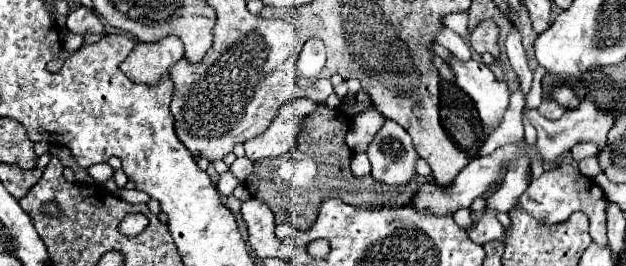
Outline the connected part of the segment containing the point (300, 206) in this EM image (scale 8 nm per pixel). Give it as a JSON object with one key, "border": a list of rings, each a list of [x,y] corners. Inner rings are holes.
{"border":[[[320,105],[304,123],[304,129],[298,137],[298,145],[294,151],[286,153],[284,157],[264,159],[254,163],[252,175],[246,179],[246,189],[252,197],[266,201],[276,217],[276,223],[288,221],[300,231],[310,229],[314,217],[318,215],[318,207],[326,197],[338,197],[348,205],[358,205],[366,209],[380,209],[380,207],[402,207],[414,197],[418,185],[430,181],[416,175],[408,185],[402,187],[386,187],[376,183],[370,175],[354,177],[350,171],[352,153],[344,143],[344,135],[348,131],[348,117],[340,113],[340,109],[328,109]]]}

